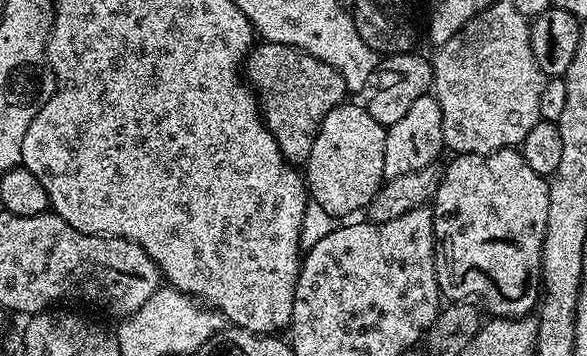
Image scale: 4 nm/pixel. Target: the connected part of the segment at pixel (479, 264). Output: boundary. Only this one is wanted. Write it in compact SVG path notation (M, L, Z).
M511 147L489 155L456 155L446 163L434 196L432 229L443 260L437 262L436 278L449 300L475 301L496 319L517 320L537 306L542 295L540 249L550 209L548 185L549 180L534 173Z

